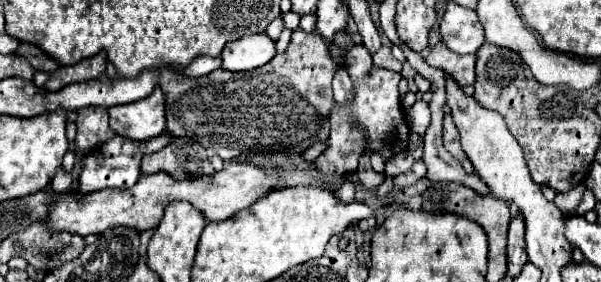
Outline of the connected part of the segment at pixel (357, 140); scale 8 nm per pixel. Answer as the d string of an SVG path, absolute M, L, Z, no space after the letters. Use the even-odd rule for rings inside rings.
M355 45L351 51L347 51L345 63L347 63L347 71L355 85L355 99L353 99L353 103L347 103L347 107L337 103L331 111L329 147L315 159L315 165L325 173L355 171L359 157L365 149L363 139L367 139L367 137L371 141L371 151L381 153L385 159L389 159L401 151L407 151L407 141L409 141L409 127L407 127L407 121L405 121L405 115L401 109L399 91L397 91L401 73L373 67L371 57L367 55L367 49L363 45ZM395 145L399 145L399 149L393 149Z

